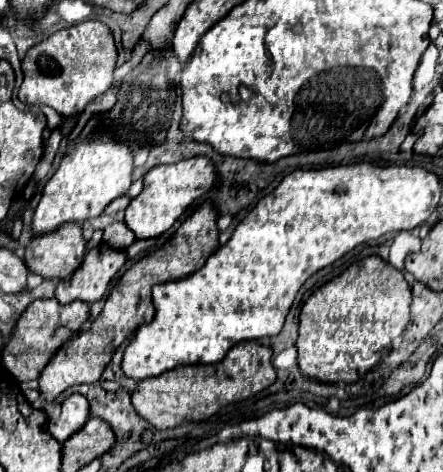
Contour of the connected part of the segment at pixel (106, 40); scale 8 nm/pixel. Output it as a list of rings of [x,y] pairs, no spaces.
[[[87,20],[77,26],[59,30],[47,40],[33,46],[21,62],[23,84],[19,100],[23,104],[45,104],[61,116],[81,116],[89,102],[111,88],[117,64],[117,48],[109,28],[97,20]]]

